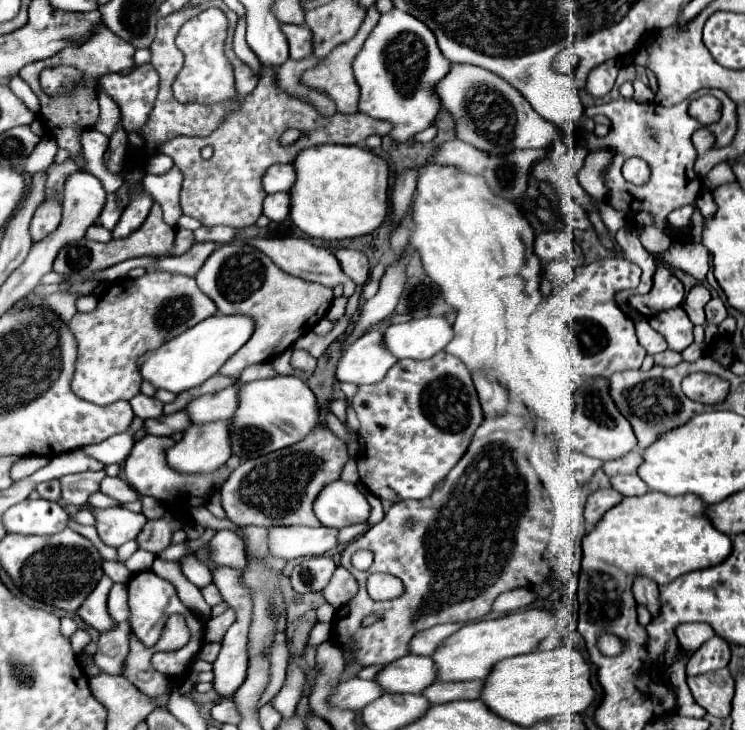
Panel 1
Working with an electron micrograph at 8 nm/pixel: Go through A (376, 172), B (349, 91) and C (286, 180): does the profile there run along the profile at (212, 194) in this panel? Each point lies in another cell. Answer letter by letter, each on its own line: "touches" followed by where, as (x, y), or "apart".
A: touches (326, 144)
B: touches (346, 113)
C: touches (266, 173)

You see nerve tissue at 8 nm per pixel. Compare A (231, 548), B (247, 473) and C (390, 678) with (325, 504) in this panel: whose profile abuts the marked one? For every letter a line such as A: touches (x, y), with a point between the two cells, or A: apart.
A: apart
B: touches (315, 498)
C: apart

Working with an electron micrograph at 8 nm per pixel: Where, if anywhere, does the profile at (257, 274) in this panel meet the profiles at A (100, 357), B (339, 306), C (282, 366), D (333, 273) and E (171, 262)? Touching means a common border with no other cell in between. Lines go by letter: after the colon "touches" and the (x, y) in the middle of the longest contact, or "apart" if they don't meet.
A: touches (205, 294)
B: touches (330, 307)
C: touches (281, 353)
D: touches (282, 269)
E: touches (205, 261)

